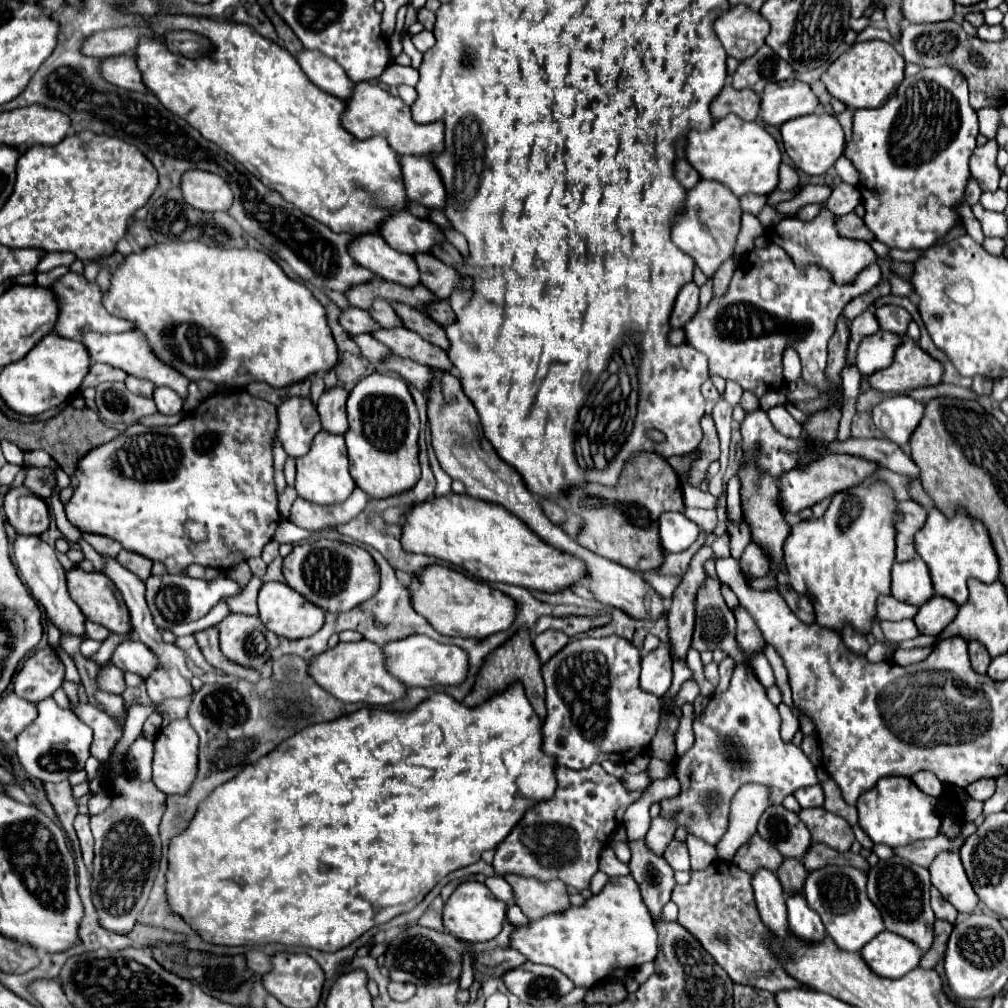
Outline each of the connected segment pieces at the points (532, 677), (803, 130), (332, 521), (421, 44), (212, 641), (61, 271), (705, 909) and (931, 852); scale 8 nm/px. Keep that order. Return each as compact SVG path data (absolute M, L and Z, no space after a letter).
M522 626L512 638L508 638L504 644L500 644L496 650L492 650L486 658L484 658L484 664L474 680L474 686L472 686L472 692L468 692L468 696L464 698L464 704L466 706L478 706L482 704L488 696L496 694L496 692L502 692L508 684L512 682L522 682L524 684L524 692L532 704L532 708L536 710L536 714L540 718L546 716L546 706L544 706L544 680L542 680L542 664L538 660L538 654L532 646L532 636L530 636L530 630L526 626Z
M808 114L808 116L788 120L784 126L780 126L780 132L782 132L782 142L784 142L786 154L792 158L794 166L804 170L808 176L824 174L830 166L834 166L834 162L838 160L838 156L844 150L842 126L830 114L824 114L824 116Z
M356 488L344 504L326 506L326 508L312 504L304 498L296 498L288 520L304 530L336 528L340 524L346 524L348 520L354 520L364 510L366 504L368 504L368 496L364 496L364 492L360 488Z
M422 30L422 32L412 36L412 42L414 42L418 52L426 52L426 50L430 50L434 46L434 34L430 30Z
M210 626L206 630L200 630L194 634L204 658L208 664L212 664L214 668L230 674L230 676L240 676L240 678L246 678L250 682L258 682L260 676L254 672L254 670L248 670L248 668L240 668L238 664L232 664L228 658L222 656L220 648L218 648L218 628L216 626Z
M54 268L54 270L50 270L50 272L38 274L38 276L36 276L36 284L50 288L50 286L52 286L60 276L64 276L66 272L68 272L68 268Z
M720 858L704 870L690 870L690 882L684 886L676 884L672 890L672 902L680 910L678 924L696 936L704 950L712 954L734 982L762 988L772 994L806 988L786 972L784 966L790 960L790 954L780 948L772 932L762 924L750 882L752 876L748 872L742 872L734 862Z
M964 822L962 824L962 830L960 830L960 836L956 836L956 840L946 840L944 834L938 834L936 838L932 840L920 840L920 842L914 842L910 846L904 846L904 848L896 848L894 852L900 856L900 858L906 858L910 860L912 864L918 864L922 868L928 868L928 864L932 864L934 856L938 856L940 852L950 852L950 850L960 850L962 848L962 842L976 832L976 826L972 822Z

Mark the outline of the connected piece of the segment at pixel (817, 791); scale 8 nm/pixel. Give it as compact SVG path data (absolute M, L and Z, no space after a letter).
M818 784L796 790L796 792L794 792L794 798L798 800L798 804L800 804L802 808L822 806L822 802L824 802L824 794L822 794L822 788L820 788Z

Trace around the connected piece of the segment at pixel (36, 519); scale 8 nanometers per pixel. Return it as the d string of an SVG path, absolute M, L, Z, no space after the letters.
M26 486L8 490L2 510L18 534L40 536L50 526L50 512L46 502L40 496L32 494Z

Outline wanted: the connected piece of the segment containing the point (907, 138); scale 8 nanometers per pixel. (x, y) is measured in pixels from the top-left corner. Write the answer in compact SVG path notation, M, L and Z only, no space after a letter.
M950 66L922 68L916 76L904 78L896 94L880 108L854 112L854 134L844 154L860 172L858 190L866 208L864 222L876 240L890 248L912 250L930 248L940 236L958 224L960 216L952 212L954 204L964 200L964 188L970 178L968 160L976 148L978 118L968 104L968 84L960 72Z

